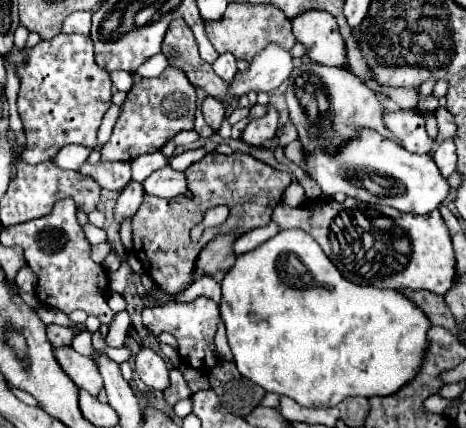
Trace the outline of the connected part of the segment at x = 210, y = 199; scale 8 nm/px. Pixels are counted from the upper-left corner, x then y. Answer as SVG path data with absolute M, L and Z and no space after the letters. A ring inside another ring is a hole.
M207 153L201 161L185 169L187 193L177 195L173 199L159 199L153 195L145 195L141 209L137 209L133 217L133 253L141 261L145 273L153 281L157 281L161 289L169 293L185 289L191 283L191 273L197 253L217 233L227 233L231 229L235 229L237 233L247 233L271 221L271 213L275 205L281 201L285 187L291 183L291 175L269 167L263 161L259 163L239 161L237 157L239 157L237 153L233 155ZM215 205L229 207L227 221L215 229L205 229L201 239L193 243L189 237L191 227L197 225L203 219L205 211Z

